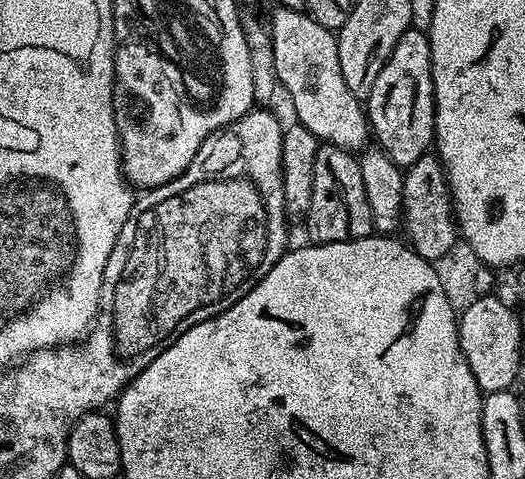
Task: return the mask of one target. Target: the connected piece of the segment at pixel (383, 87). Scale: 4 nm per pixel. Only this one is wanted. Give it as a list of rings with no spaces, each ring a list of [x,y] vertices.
[[[411,29],[396,41],[392,57],[388,57],[384,69],[380,69],[380,77],[376,77],[376,85],[372,85],[372,93],[364,101],[364,110],[377,146],[397,167],[411,167],[431,150],[434,143],[434,86],[427,32]]]

